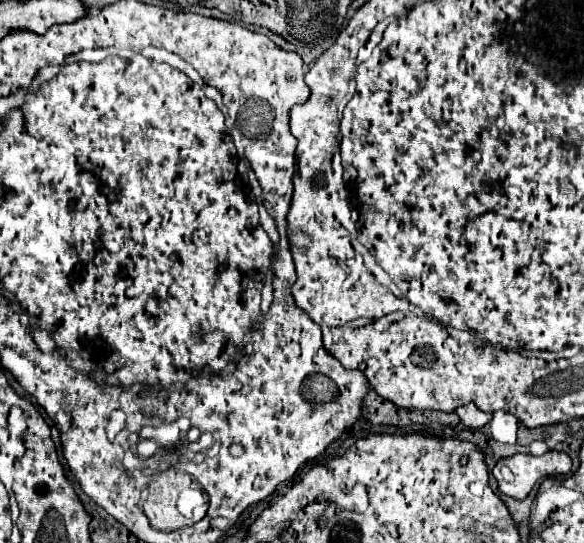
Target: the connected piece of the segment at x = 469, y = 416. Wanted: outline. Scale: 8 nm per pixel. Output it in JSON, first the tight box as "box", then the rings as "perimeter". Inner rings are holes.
{"box":[455,403,493,429],"perimeter":[[[473,403],[459,407],[455,413],[461,417],[463,425],[469,427],[469,429],[481,429],[481,427],[487,425],[487,423],[491,421],[491,417],[493,417],[491,413],[483,413],[483,411],[479,411]]]}

